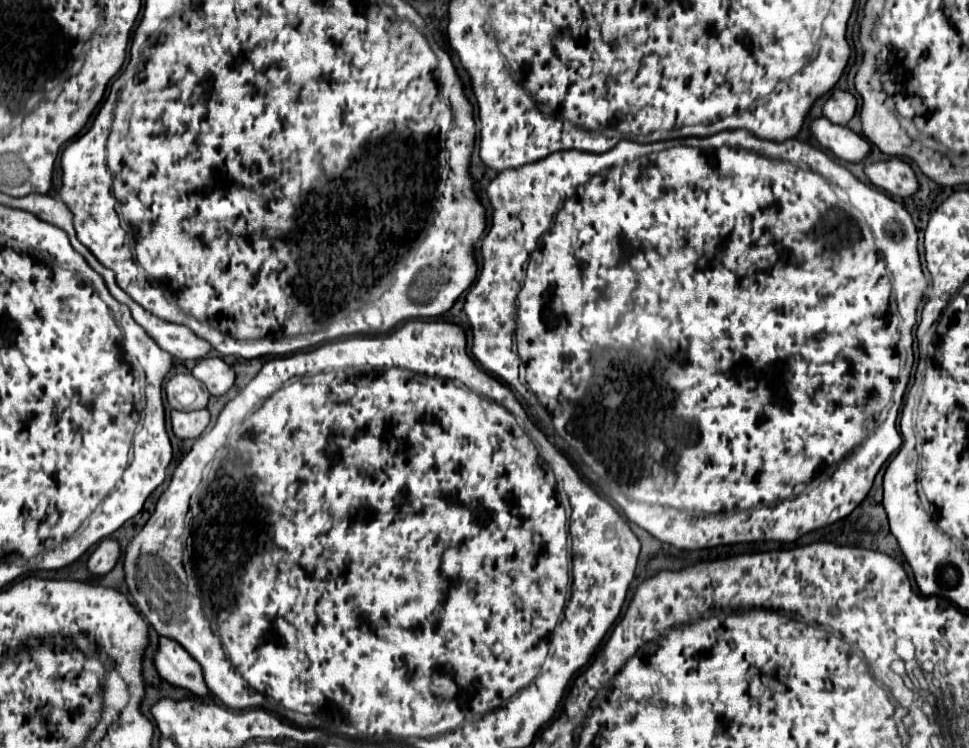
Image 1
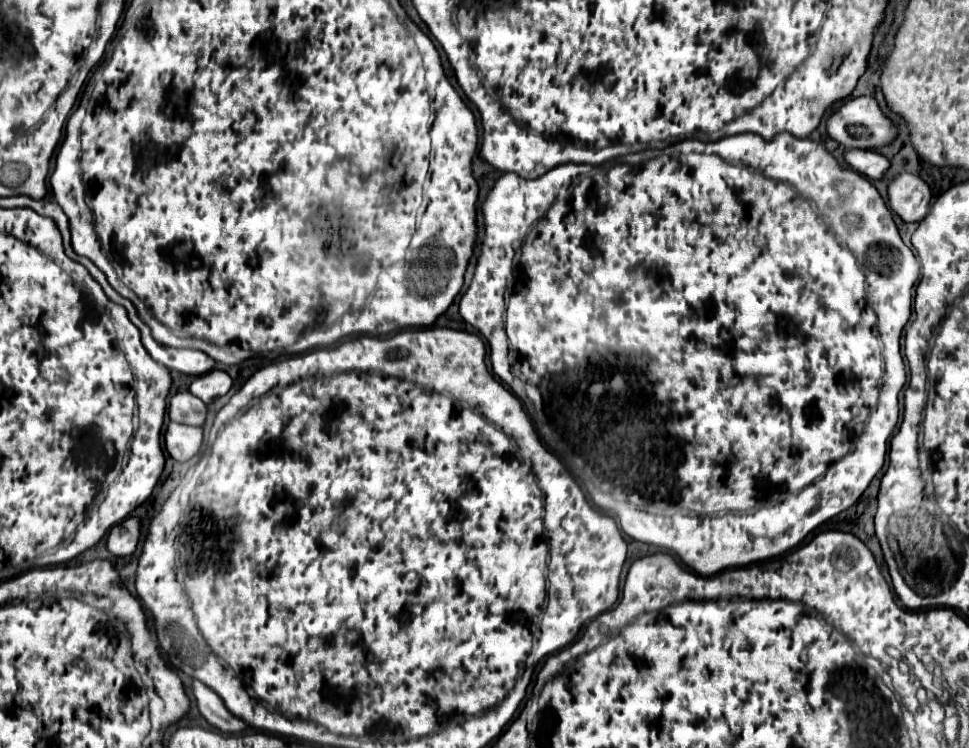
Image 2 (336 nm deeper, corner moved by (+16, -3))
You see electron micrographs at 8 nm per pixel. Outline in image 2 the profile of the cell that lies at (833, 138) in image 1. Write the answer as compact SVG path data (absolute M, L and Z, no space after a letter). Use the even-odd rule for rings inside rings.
M846 149L844 159L848 165L862 173L868 179L882 179L884 173L890 169L890 161L880 155L878 151L868 151L868 149Z

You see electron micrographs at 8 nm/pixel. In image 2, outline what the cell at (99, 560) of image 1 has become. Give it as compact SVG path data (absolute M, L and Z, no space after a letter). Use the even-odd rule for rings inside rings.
M128 517L122 523L112 527L106 547L112 555L124 557L124 555L132 555L136 551L138 541L140 541L140 519Z

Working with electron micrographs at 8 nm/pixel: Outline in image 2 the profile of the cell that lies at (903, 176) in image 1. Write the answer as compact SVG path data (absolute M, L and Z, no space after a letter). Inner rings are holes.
M902 173L888 187L888 203L906 223L918 223L924 219L930 207L930 187L916 175Z

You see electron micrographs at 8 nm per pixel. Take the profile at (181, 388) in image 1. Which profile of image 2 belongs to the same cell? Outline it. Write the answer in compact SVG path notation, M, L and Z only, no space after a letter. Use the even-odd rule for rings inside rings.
M182 391L172 397L168 415L176 423L202 427L206 421L206 405L204 405L204 401L194 397L190 391Z

